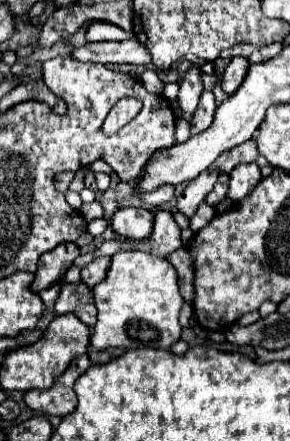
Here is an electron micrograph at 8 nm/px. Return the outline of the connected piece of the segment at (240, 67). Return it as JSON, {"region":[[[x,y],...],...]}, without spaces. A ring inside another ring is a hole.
{"region":[[[235,56],[229,62],[229,66],[223,72],[223,80],[221,80],[221,90],[225,94],[233,94],[241,86],[241,82],[245,78],[245,72],[247,72],[247,66],[249,66],[249,60],[241,58],[241,56]]]}

